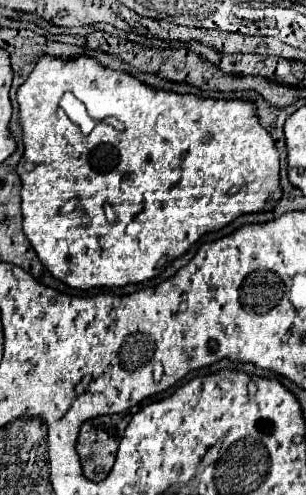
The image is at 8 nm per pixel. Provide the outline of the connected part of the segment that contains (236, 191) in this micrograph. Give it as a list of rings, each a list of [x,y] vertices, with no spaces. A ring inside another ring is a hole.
[[[41,55],[17,91],[19,127],[23,133],[23,155],[17,163],[17,175],[23,185],[23,233],[57,281],[73,289],[95,289],[153,279],[203,233],[221,229],[243,213],[271,209],[279,201],[279,151],[271,135],[263,129],[253,101],[201,99],[193,93],[155,89],[125,71],[117,73],[125,81],[125,93],[129,93],[125,131],[99,122],[85,137],[59,107],[77,69],[101,69],[101,63],[87,55],[69,59]],[[105,201],[117,215],[115,223],[109,223],[103,215]],[[83,213],[91,215],[89,227],[81,227],[79,223]]]

